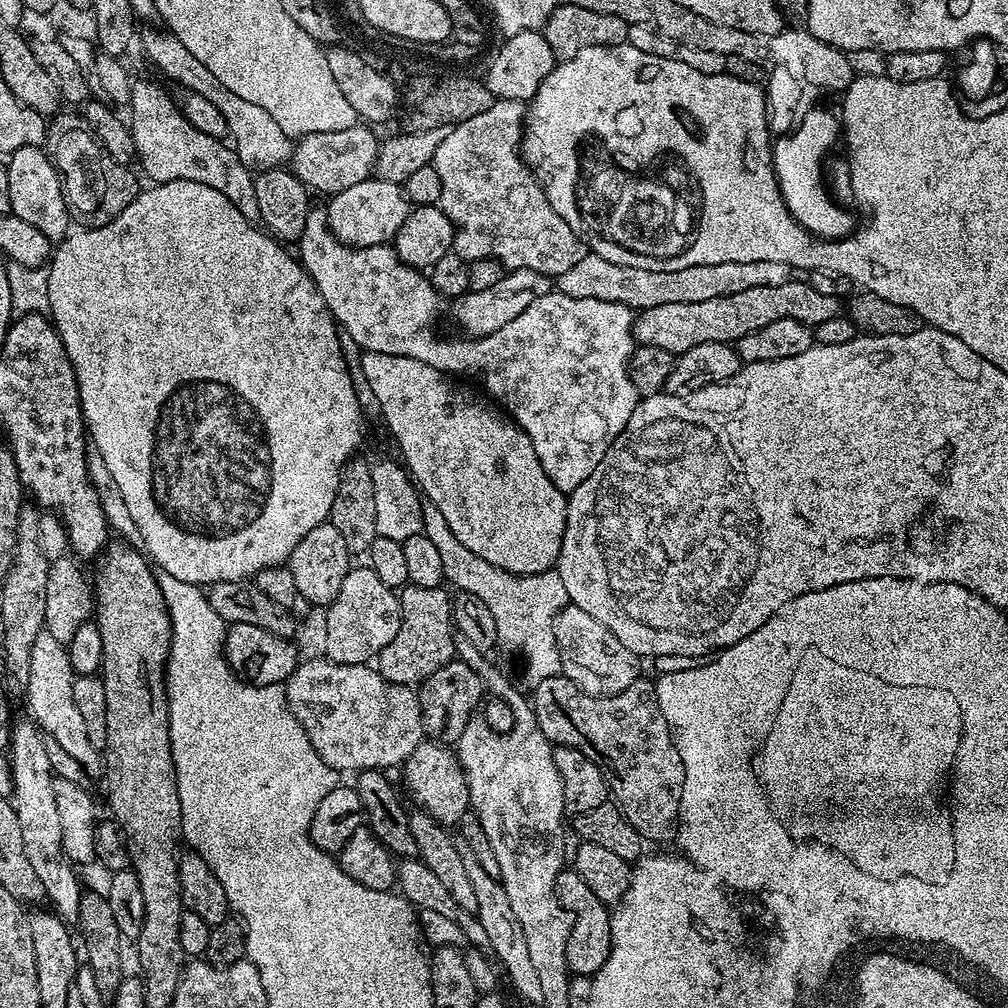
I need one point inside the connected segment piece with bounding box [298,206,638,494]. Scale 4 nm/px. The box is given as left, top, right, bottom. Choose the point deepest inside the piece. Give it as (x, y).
(561, 368)

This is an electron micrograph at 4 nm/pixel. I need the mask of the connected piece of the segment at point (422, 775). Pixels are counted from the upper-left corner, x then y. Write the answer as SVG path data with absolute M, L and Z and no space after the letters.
M435 742L422 743L418 750L414 750L414 754L410 754L410 758L404 761L402 771L404 784L416 803L415 807L427 812L428 816L437 820L439 824L456 826L463 816L469 815L466 774L451 747Z

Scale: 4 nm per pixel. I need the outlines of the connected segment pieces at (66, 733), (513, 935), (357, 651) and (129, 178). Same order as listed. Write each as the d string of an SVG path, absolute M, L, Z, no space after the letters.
M46 630L40 632L38 638L34 638L34 646L30 646L30 682L28 683L26 701L28 700L28 708L32 711L29 712L31 719L36 721L41 732L53 735L59 745L71 757L76 758L81 763L85 773L99 773L102 768L102 756L90 742L90 738L86 734L86 722L82 722L82 713L78 710L76 703L74 703L75 681L76 676L70 666L67 647L62 642L58 642L58 638L54 638L54 634L50 634Z
M457 839L456 845L458 846L458 855L461 856L462 863L466 865L466 874L470 877L471 884L474 885L474 895L478 901L478 910L475 916L482 922L487 937L493 943L493 948L496 951L495 959L498 961L499 967L502 966L508 971L508 976L512 979L512 984L516 987L518 995L525 996L530 1003L536 1004L536 1006L543 1005L542 985L526 947L526 937L522 934L522 922L518 922L518 917L514 915L514 909L510 907L510 898L506 898L504 885L497 877L486 874L482 862L478 862L474 850L467 842Z
M371 566L364 568L349 567L346 578L342 578L342 590L327 605L324 616L324 652L323 655L336 664L368 664L375 661L380 651L390 642L394 642L394 634L398 634L400 625L400 597L386 582L374 574Z
M83 115L51 117L46 128L46 151L52 165L60 171L64 201L68 215L77 225L84 228L106 226L142 191L142 184L136 181L131 167L118 163L102 146L100 139L88 127Z

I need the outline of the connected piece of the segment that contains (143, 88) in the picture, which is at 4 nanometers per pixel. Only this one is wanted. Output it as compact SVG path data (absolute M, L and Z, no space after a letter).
M133 79L127 107L132 111L130 127L138 164L140 160L149 181L165 184L175 180L189 180L214 186L214 190L226 194L226 198L230 198L230 202L242 210L242 218L259 221L258 198L252 185L254 176L238 158L235 148L224 140L216 140L210 134L202 134L202 130L194 130L194 126L190 126L185 118L181 105L177 101L175 104L168 97L167 90L159 88L152 80Z

